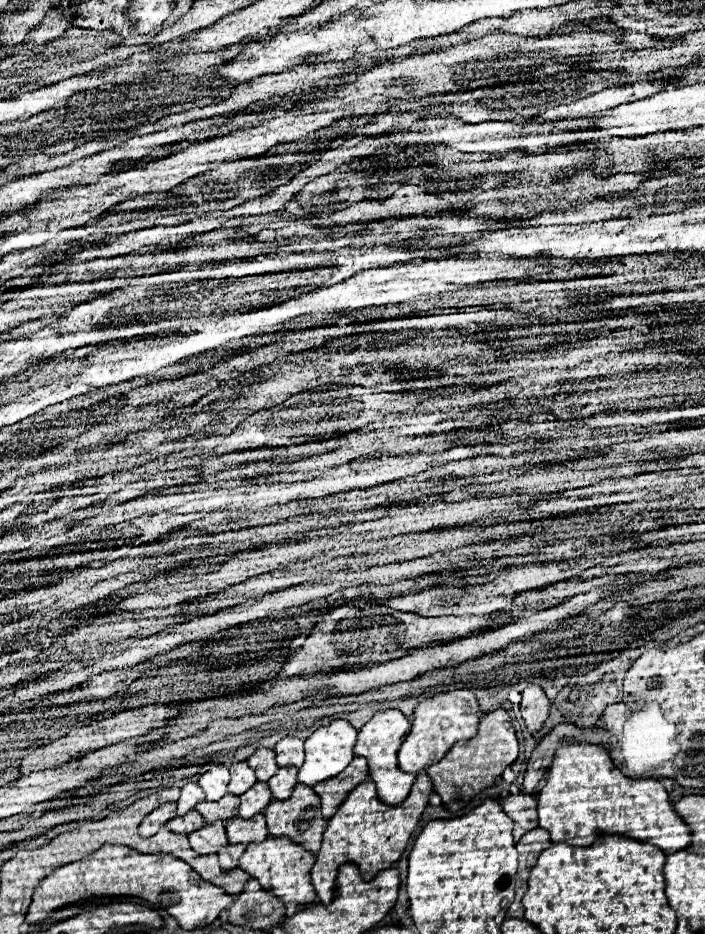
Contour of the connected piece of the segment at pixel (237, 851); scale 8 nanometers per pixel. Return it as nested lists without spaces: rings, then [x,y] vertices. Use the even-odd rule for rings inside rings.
[[[229,844],[227,848],[223,848],[223,852],[219,852],[221,870],[223,872],[229,872],[229,870],[237,868],[239,858],[243,856],[243,852],[245,852],[245,846],[241,846],[241,844]]]

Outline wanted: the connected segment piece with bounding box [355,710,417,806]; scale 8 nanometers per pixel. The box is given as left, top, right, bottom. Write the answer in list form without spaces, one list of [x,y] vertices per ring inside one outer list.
[[[385,710],[377,712],[361,730],[355,744],[355,754],[367,758],[369,764],[369,776],[377,784],[379,800],[383,800],[389,806],[399,806],[411,792],[411,786],[415,782],[415,774],[401,772],[397,766],[397,752],[405,740],[405,736],[411,732],[411,722],[405,718],[399,710]]]

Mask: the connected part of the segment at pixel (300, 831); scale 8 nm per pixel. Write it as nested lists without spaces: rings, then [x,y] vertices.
[[[303,784],[295,786],[291,800],[285,800],[285,802],[275,800],[267,806],[265,818],[267,818],[267,828],[269,828],[271,836],[285,836],[285,838],[293,840],[295,844],[301,844],[305,850],[309,850],[313,854],[319,852],[323,832],[327,828],[327,820],[321,816],[321,800],[313,792],[313,788],[307,788]]]

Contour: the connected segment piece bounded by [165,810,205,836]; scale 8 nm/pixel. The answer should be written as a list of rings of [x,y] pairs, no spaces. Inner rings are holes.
[[[191,810],[191,812],[187,812],[187,816],[177,816],[171,824],[165,824],[171,832],[177,832],[177,834],[183,834],[183,836],[187,836],[187,834],[191,834],[191,832],[195,832],[197,828],[201,828],[201,826],[205,826],[203,824],[203,818],[199,816],[199,812],[197,810]]]

